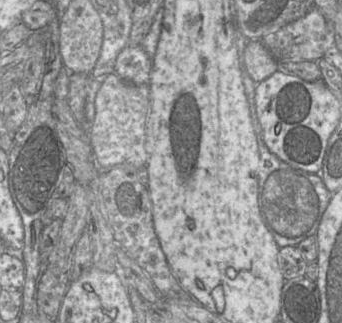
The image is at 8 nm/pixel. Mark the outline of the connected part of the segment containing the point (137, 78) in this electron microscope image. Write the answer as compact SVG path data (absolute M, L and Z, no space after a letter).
M129 43L118 54L114 73L122 80L134 84L149 84L152 60L141 45Z

